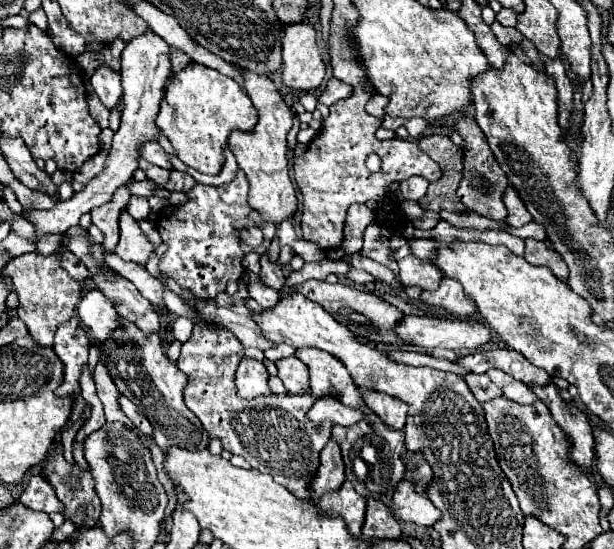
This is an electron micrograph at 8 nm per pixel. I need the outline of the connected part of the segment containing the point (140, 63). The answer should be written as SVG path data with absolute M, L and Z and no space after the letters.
M145 31L143 35L139 35L139 37L135 37L127 43L127 47L121 55L121 85L123 85L125 109L123 109L123 115L121 115L121 127L113 137L113 149L111 149L111 155L107 159L107 165L105 165L101 175L97 175L93 181L89 181L85 185L85 189L75 193L71 199L59 201L59 205L55 205L55 209L51 209L51 211L31 213L31 217L27 217L27 219L35 225L35 229L39 229L41 233L63 235L65 229L79 223L79 217L83 213L89 213L91 209L107 203L113 197L115 189L119 185L125 185L131 179L133 171L137 169L139 143L157 139L157 135L161 133L155 125L155 113L159 113L159 101L163 97L163 85L165 85L167 77L171 75L169 49L171 47L167 45L167 41L163 41L153 31Z

